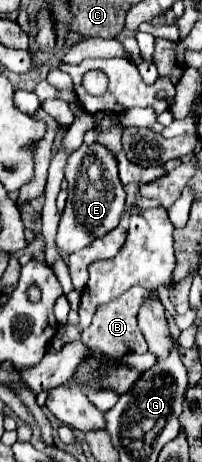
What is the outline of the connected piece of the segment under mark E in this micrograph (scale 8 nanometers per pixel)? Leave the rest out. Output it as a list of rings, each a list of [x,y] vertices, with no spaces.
[[[100,142],[82,144],[70,158],[64,168],[64,178],[68,180],[68,202],[60,218],[56,244],[64,252],[76,252],[88,246],[94,238],[100,238],[114,230],[124,214],[124,184],[118,178],[116,156]]]

